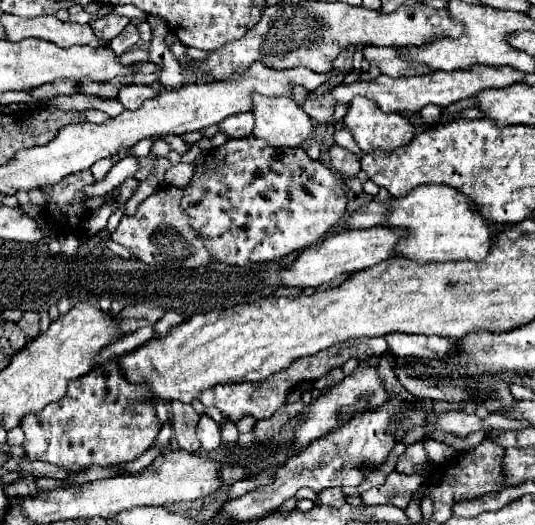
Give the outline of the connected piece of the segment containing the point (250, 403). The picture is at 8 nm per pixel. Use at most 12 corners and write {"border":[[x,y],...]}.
{"border":[[384,338],[348,340],[264,382],[218,384],[200,394],[232,422],[270,418],[302,382],[348,358],[388,350]]}

